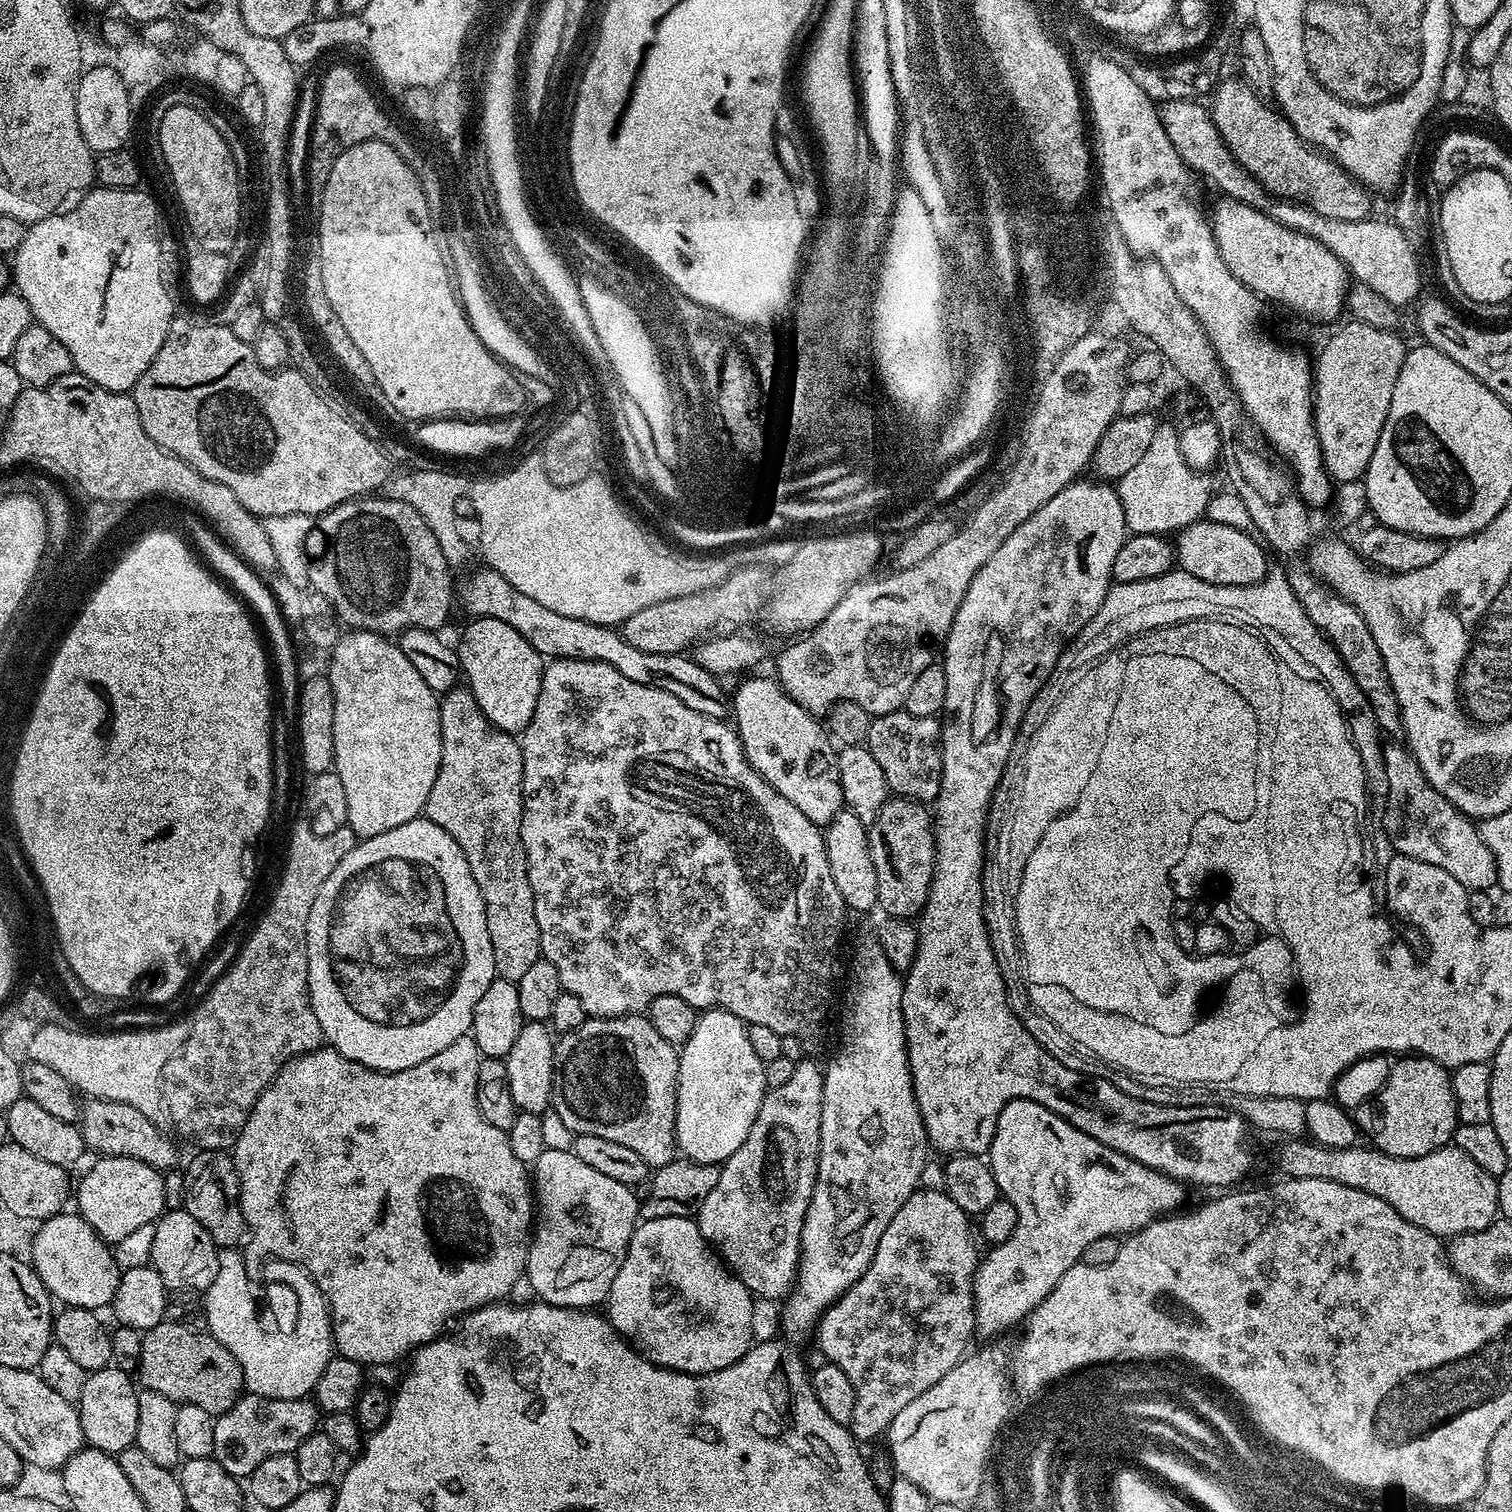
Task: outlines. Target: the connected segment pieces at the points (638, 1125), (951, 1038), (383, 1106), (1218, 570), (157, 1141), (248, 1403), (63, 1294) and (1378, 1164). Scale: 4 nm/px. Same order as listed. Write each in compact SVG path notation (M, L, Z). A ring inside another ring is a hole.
M629 1014L627 1016L597 1016L589 1018L584 1021L582 1026L578 1026L573 1032L563 1033L555 1041L556 1049L554 1050L554 1086L552 1087L552 1102L551 1107L558 1112L558 1115L565 1122L569 1130L575 1133L576 1136L582 1134L598 1134L598 1138L610 1138L610 1142L618 1142L621 1146L626 1146L629 1150L634 1150L638 1155L648 1163L649 1169L655 1170L666 1166L669 1162L677 1159L678 1149L676 1147L676 1091L678 1090L678 1066L680 1065L680 1058L678 1055L677 1045L666 1042L666 1038L662 1038L662 1034L658 1034L658 1030L654 1030L654 1026L650 1026L647 1015L644 1014Z
M1077 478L1071 484L1067 484L1061 492L1054 494L1054 498L1050 498L1050 502L1046 502L1034 514L1030 514L1030 518L1026 518L1026 522L1022 522L1022 526L1018 526L1018 530L1014 530L1014 534L1010 534L1010 538L1006 538L1006 542L1002 542L1002 546L998 546L998 550L994 550L994 554L990 554L986 566L982 566L982 570L978 570L978 574L974 574L974 578L962 598L962 606L958 606L958 614L954 614L954 622L942 645L942 667L946 674L946 702L940 725L942 786L934 801L936 861L934 862L930 894L926 898L926 906L918 917L918 950L914 962L903 977L904 989L902 990L904 1037L908 1047L908 1065L912 1075L912 1085L918 1102L918 1110L922 1114L924 1125L928 1131L929 1145L935 1151L937 1148L938 1151L944 1152L943 1154L987 1153L994 1138L994 1130L998 1126L998 1114L1002 1114L1002 1110L1011 1100L1033 1100L1039 1104L1046 1104L1054 1114L1058 1114L1066 1122L1070 1122L1070 1126L1082 1130L1082 1134L1090 1134L1090 1138L1102 1142L1102 1146L1110 1146L1110 1150L1118 1150L1118 1154L1126 1154L1126 1158L1134 1158L1138 1162L1142 1162L1142 1166L1150 1166L1150 1170L1158 1170L1170 1178L1179 1180L1185 1186L1201 1184L1204 1188L1228 1190L1239 1185L1236 1183L1252 1168L1252 1136L1248 1133L1250 1131L1248 1121L1234 1110L1226 1110L1222 1106L1162 1106L1158 1102L1139 1100L1118 1090L1118 1086L1114 1086L1106 1078L1070 1070L1070 1066L1062 1066L1062 1062L1058 1062L1058 1058L1054 1058L1054 1054L1046 1051L1028 1033L1023 1022L1020 1021L1017 1009L1015 1007L1012 1009L1012 1004L1008 1001L1008 984L1004 981L1005 973L1001 969L999 960L996 959L996 949L992 943L990 928L986 920L984 924L984 854L986 854L986 825L989 823L988 807L992 804L992 795L997 795L998 789L1005 779L1007 759L1010 750L1017 747L1016 735L1022 726L1026 706L1030 706L1030 702L1034 702L1034 694L1038 694L1038 690L1042 690L1046 678L1050 678L1050 674L1056 669L1060 656L1066 650L1066 641L1075 637L1076 633L1082 630L1082 626L1086 626L1086 622L1090 622L1090 618L1094 618L1094 614L1098 614L1098 606L1102 606L1102 598L1106 598L1108 589L1113 583L1114 558L1118 558L1118 550L1122 550L1124 541L1130 535L1119 491L1111 483L1101 482L1096 478L1084 479Z
M471 1035L450 1042L450 1046L434 1054L434 1058L426 1058L426 1062L418 1062L418 1066L401 1072L379 1072L346 1058L331 1047L321 1047L305 1056L297 1056L281 1068L256 1100L252 1113L246 1118L246 1126L242 1126L240 1137L231 1149L230 1155L236 1161L236 1173L240 1179L240 1209L250 1233L247 1251L285 1264L299 1264L308 1273L328 1304L335 1351L361 1366L392 1364L404 1355L405 1359L417 1348L437 1339L452 1319L455 1321L477 1308L511 1297L508 1295L512 1287L519 1280L521 1283L525 1275L534 1227L534 1184L526 1165L514 1158L508 1133L486 1122L482 1110L478 1110L478 1066L481 1059Z
M1208 519L1195 520L1175 533L1174 560L1179 571L1194 574L1194 578L1202 578L1202 582L1214 582L1218 586L1250 586L1263 580L1270 571L1270 565L1264 557L1261 541L1255 535L1247 536L1232 524Z
M89 1099L87 1103L83 1105L78 1127L84 1135L85 1145L91 1151L93 1148L100 1156L138 1158L138 1162L146 1162L146 1166L154 1166L161 1170L177 1167L175 1146L141 1111L118 1101Z
M245 1394L230 1410L215 1417L214 1450L212 1456L220 1465L237 1478L251 1477L252 1472L266 1458L295 1453L296 1448L311 1432L317 1431L318 1409L311 1399L271 1400Z
M68 1210L52 1216L37 1227L30 1263L35 1268L40 1281L46 1286L53 1301L69 1308L107 1309L111 1305L112 1299L116 1297L116 1291L120 1288L122 1270L116 1264L115 1251L79 1214L73 1214Z
M1289 1139L1280 1152L1280 1168L1285 1177L1326 1178L1326 1182L1342 1182L1342 1186L1366 1190L1366 1194L1390 1202L1406 1222L1414 1222L1414 1226L1422 1226L1422 1230L1441 1238L1481 1232L1497 1223L1500 1207L1497 1177L1486 1174L1474 1158L1454 1146L1445 1146L1418 1158L1398 1158L1371 1146L1324 1148L1315 1142L1303 1144L1302 1141Z

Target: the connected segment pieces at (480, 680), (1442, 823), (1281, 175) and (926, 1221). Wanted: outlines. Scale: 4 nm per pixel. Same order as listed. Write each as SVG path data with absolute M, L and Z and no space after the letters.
M478 616L467 621L469 624L465 626L464 633L460 636L460 644L458 643L458 655L460 657L460 670L463 679L466 681L466 687L472 693L473 698L478 702L478 706L482 710L482 714L486 714L486 718L494 726L498 726L498 730L503 732L511 732L513 734L523 733L524 727L530 722L530 718L534 718L534 706L538 706L538 690L542 686L542 674L546 663L545 657L538 654L538 650L534 650L534 646L530 646L530 642L526 642L526 638L522 638L522 634L518 634L518 630L514 630L514 626L506 626L506 622L498 622L498 618L490 618L489 616Z
M1385 743L1384 761L1386 783L1390 786L1384 825L1393 853L1442 866L1446 874L1454 874L1454 878L1458 878L1466 889L1495 889L1497 876L1494 856L1479 836L1473 817L1458 811L1446 797L1434 790L1434 786L1430 786L1426 774L1422 774L1418 762L1403 743Z
M1243 78L1235 79L1221 79L1217 83L1210 113L1218 134L1237 163L1273 197L1305 204L1328 218L1345 219L1346 222L1369 219L1373 199L1369 189L1331 156L1303 140L1291 122L1275 107L1260 100Z
M921 1187L914 1194L910 1194L910 1198L906 1198L906 1202L900 1207L898 1214L894 1214L894 1218L890 1218L890 1226L886 1226L886 1234L882 1234L882 1242L878 1242L878 1250L870 1262L870 1266L862 1274L862 1278L858 1278L858 1282L854 1282L854 1286L846 1289L837 1298L836 1303L831 1304L820 1317L820 1322L814 1329L814 1337L816 1336L817 1342L820 1343L820 1352L824 1355L821 1357L827 1363L838 1366L838 1370L842 1370L842 1374L846 1374L846 1378L850 1378L850 1386L854 1386L856 1391L850 1431L857 1441L872 1440L875 1436L883 1437L887 1433L888 1427L891 1426L892 1420L898 1418L900 1411L905 1406L910 1406L910 1402L914 1402L914 1398L918 1398L918 1394L926 1394L926 1390L930 1390L930 1386L934 1386L934 1382L946 1378L946 1374L950 1374L950 1370L954 1370L954 1366L959 1364L969 1351L968 1343L971 1342L972 1336L977 1335L972 1277L976 1274L978 1255L976 1256L977 1237L974 1235L973 1225L971 1228L968 1223L970 1223L968 1213L964 1212L962 1206L958 1206L958 1202L954 1202L943 1190L939 1187Z

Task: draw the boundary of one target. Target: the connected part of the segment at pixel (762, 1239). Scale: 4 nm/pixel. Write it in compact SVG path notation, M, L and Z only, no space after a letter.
M801 1058L795 1061L794 1072L782 1086L777 1089L765 1091L764 1101L758 1110L758 1118L754 1118L754 1126L750 1126L750 1134L746 1134L746 1142L742 1142L742 1146L738 1146L738 1150L734 1150L734 1154L730 1159L724 1161L720 1168L720 1177L718 1178L718 1186L714 1186L714 1190L710 1190L710 1194L706 1194L706 1202L702 1202L700 1211L696 1213L694 1219L696 1225L700 1227L700 1233L704 1235L704 1239L712 1245L713 1249L718 1253L721 1261L735 1275L740 1277L748 1289L752 1291L753 1297L764 1300L783 1301L788 1293L794 1287L796 1278L796 1270L800 1262L800 1235L802 1234L802 1226L804 1225L804 1215L808 1209L808 1203L812 1197L814 1190L814 1182L816 1181L816 1155L820 1149L820 1123L822 1122L822 1090L824 1089L824 1073L821 1065L816 1065L809 1058Z

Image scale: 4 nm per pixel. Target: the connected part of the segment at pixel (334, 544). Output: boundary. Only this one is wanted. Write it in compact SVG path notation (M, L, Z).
M368 494L363 498L345 500L338 507L331 508L328 512L323 513L318 520L318 532L324 535L324 540L328 543L328 549L317 560L315 557L308 565L310 588L311 591L317 592L329 602L335 612L335 619L341 625L348 624L344 626L357 632L379 632L381 634L399 634L405 632L408 628L443 629L443 624L447 622L448 615L452 612L452 600L454 604L454 584L452 588L452 575L454 575L454 572L446 562L445 555L442 554L438 538L431 532L418 510L414 510L406 502L387 500L381 494Z

